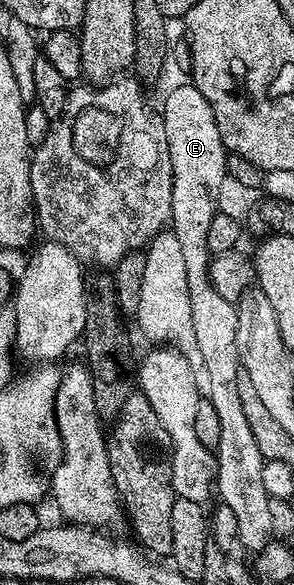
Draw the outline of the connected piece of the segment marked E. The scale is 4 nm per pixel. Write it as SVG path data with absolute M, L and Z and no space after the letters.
M184 82L175 87L165 98L161 107L165 136L169 147L170 165L173 166L173 200L170 202L171 223L169 230L177 238L184 258L186 285L189 289L190 318L193 319L193 330L197 339L198 350L202 356L202 369L207 372L209 393L207 399L217 411L220 419L221 435L218 438L216 453L216 493L218 499L229 506L236 515L238 528L238 545L252 554L264 550L272 539L271 532L275 524L273 507L270 496L261 483L261 470L264 469L264 458L257 446L253 432L246 421L245 410L242 409L240 394L238 393L237 378L240 374L239 353L236 350L237 316L236 305L223 298L217 292L210 280L210 266L213 253L209 250L209 229L213 218L219 214L217 202L223 194L223 180L227 171L227 151L217 128L216 116L212 106L206 102L194 84Z

